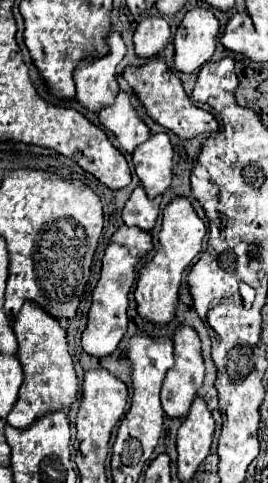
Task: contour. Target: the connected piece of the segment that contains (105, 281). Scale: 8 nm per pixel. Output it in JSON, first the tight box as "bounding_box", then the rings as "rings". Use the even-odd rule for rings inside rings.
{"bounding_box":[82,226,152,358],"rings":[[[120,226],[116,234],[112,236],[106,254],[104,254],[104,264],[102,264],[102,274],[96,284],[96,290],[92,294],[92,306],[88,312],[88,326],[82,334],[82,348],[96,358],[110,356],[120,340],[126,334],[128,328],[128,294],[135,281],[136,264],[152,250],[152,236],[150,232],[144,230],[132,230],[128,226]]]}

